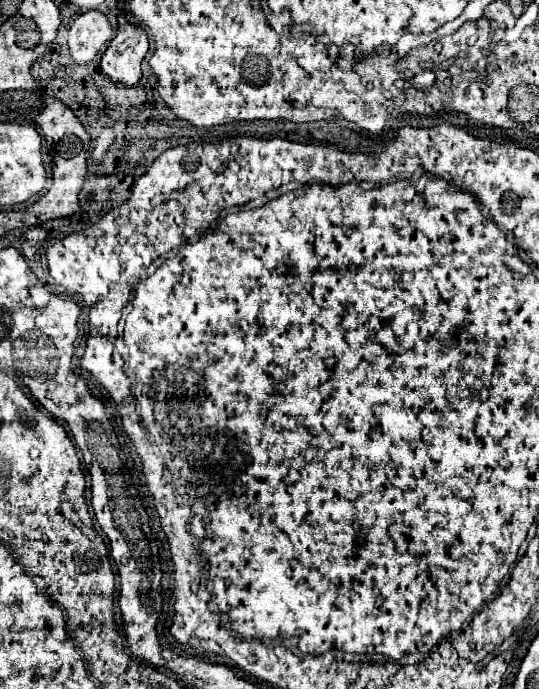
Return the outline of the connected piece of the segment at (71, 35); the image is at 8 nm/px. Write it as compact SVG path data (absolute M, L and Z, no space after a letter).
M86 12L74 20L68 32L70 56L78 64L90 62L98 52L102 52L114 36L114 30L104 14Z

